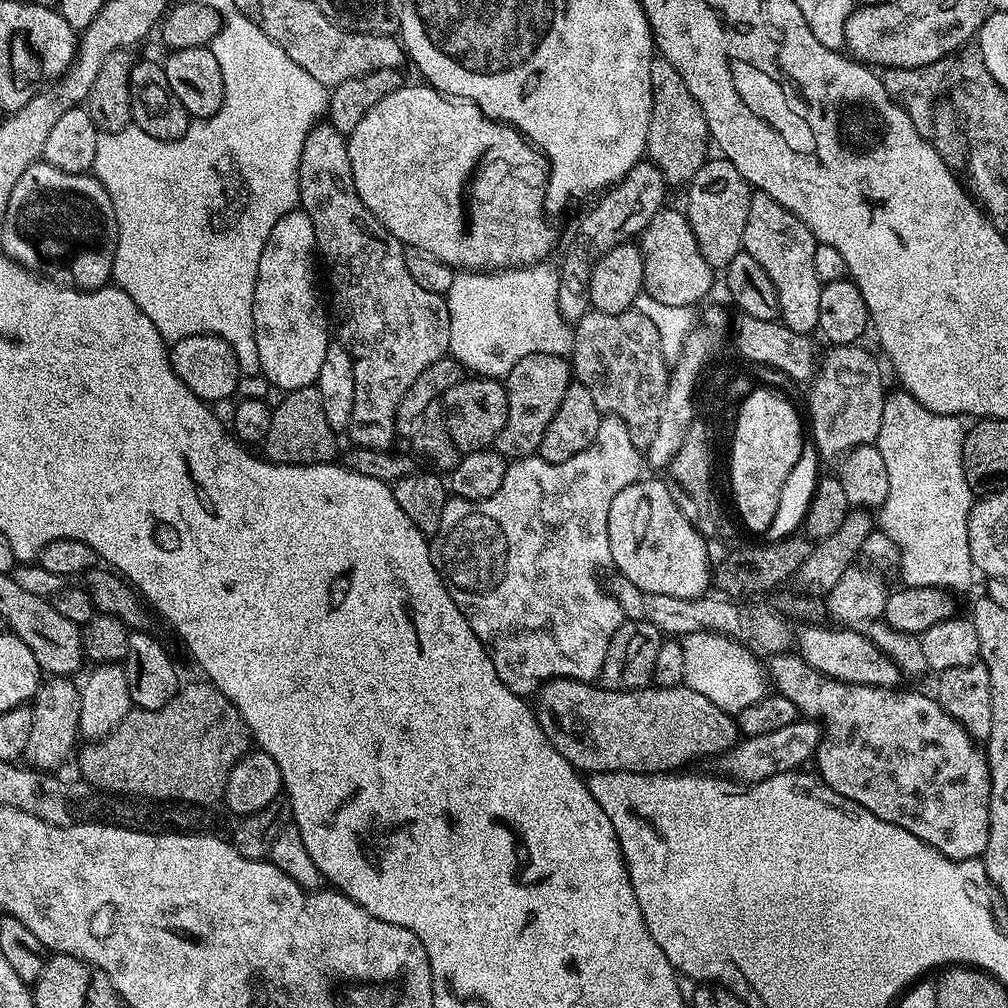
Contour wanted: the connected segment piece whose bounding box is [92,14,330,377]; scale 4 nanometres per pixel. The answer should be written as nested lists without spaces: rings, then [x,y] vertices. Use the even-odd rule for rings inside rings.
[[[239,14],[225,15],[223,24],[210,45],[214,58],[218,58],[218,66],[222,66],[222,82],[224,83],[224,101],[220,109],[209,120],[193,119],[189,123],[184,136],[177,140],[156,140],[150,134],[135,126],[122,128],[117,132],[101,131],[98,135],[98,150],[94,150],[92,172],[102,182],[106,194],[110,194],[110,202],[116,215],[116,253],[112,267],[112,280],[115,287],[122,289],[130,298],[134,298],[134,306],[154,322],[154,330],[166,342],[175,342],[192,335],[221,336],[234,352],[237,366],[245,377],[257,375],[258,342],[254,330],[254,286],[258,278],[258,262],[262,258],[262,250],[266,246],[266,238],[270,238],[270,230],[274,230],[274,222],[286,214],[297,211],[300,195],[298,194],[298,162],[302,158],[302,146],[306,142],[306,134],[327,113],[329,89],[325,88],[318,78],[306,74],[294,58],[290,58],[278,47],[250,18]]]

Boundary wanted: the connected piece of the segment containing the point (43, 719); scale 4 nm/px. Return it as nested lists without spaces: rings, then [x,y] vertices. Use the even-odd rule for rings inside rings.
[[[52,676],[45,679],[30,701],[32,710],[30,738],[26,741],[23,759],[41,773],[48,774],[53,770],[60,770],[56,768],[62,767],[67,762],[68,755],[70,755],[70,760],[77,747],[76,740],[78,741],[80,736],[80,727],[78,726],[80,689],[77,681],[74,681],[75,679],[67,676]]]

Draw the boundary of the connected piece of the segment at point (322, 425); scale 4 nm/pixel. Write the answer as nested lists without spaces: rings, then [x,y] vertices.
[[[299,388],[287,393],[285,401],[272,409],[270,431],[266,434],[262,452],[274,464],[327,464],[335,461],[338,433],[322,414],[322,394],[315,388]]]

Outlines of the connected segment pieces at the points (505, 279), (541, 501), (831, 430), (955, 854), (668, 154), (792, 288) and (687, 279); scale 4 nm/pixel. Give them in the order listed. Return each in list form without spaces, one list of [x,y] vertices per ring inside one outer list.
[[[541,262],[538,264],[529,264],[527,268],[502,268],[499,270],[460,270],[456,272],[454,282],[450,286],[450,290],[446,294],[448,301],[448,313],[450,314],[450,342],[448,350],[451,359],[456,360],[460,367],[469,373],[475,374],[480,378],[506,378],[510,374],[510,370],[514,370],[514,366],[518,362],[522,362],[522,358],[526,358],[530,354],[550,354],[551,356],[567,357],[572,346],[573,325],[562,318],[562,314],[558,310],[558,278],[560,277],[559,267],[552,262]]]
[[[604,416],[596,424],[596,436],[589,448],[576,452],[574,458],[566,462],[551,464],[539,456],[528,456],[525,460],[513,460],[506,470],[506,478],[502,478],[502,486],[490,498],[485,500],[461,500],[450,498],[446,502],[446,510],[442,510],[442,526],[438,526],[438,534],[431,537],[430,551],[432,561],[438,570],[438,574],[444,579],[448,587],[450,598],[462,610],[466,622],[470,622],[470,630],[478,634],[482,646],[490,654],[490,662],[494,662],[494,670],[498,670],[498,678],[511,690],[515,696],[531,697],[539,692],[540,685],[546,680],[583,680],[585,682],[599,681],[600,671],[606,662],[606,650],[610,650],[610,638],[620,629],[626,617],[618,606],[618,602],[612,597],[611,591],[600,585],[596,575],[603,564],[612,564],[610,554],[610,534],[608,533],[608,519],[610,518],[610,502],[626,490],[635,480],[641,479],[640,464],[642,468],[641,449],[630,442],[630,430],[621,422],[618,416]]]
[[[859,343],[854,344],[838,344],[832,347],[829,347],[827,350],[828,353],[823,353],[822,359],[818,364],[818,371],[815,376],[812,377],[810,381],[810,387],[812,389],[808,392],[808,416],[806,412],[806,420],[812,423],[812,432],[810,428],[810,440],[815,444],[817,451],[821,457],[826,458],[826,456],[836,456],[835,458],[843,458],[847,456],[850,450],[854,450],[858,446],[863,444],[875,444],[876,439],[878,438],[878,430],[882,426],[882,406],[884,405],[884,397],[886,395],[886,387],[884,388],[884,376],[880,373],[880,364],[867,352],[866,349],[860,348]]]
[[[799,654],[771,657],[766,672],[775,691],[790,698],[801,717],[822,725],[814,765],[819,779],[830,786],[830,790],[858,802],[858,806],[870,810],[870,814],[902,830],[910,830],[910,834],[936,848],[946,858],[974,860],[983,857],[990,838],[988,757],[985,749],[937,702],[935,695],[900,692],[899,687],[875,688],[832,680],[811,668]]]
[[[663,58],[653,59],[650,66],[650,90],[652,109],[648,127],[647,159],[655,164],[656,169],[664,176],[665,185],[687,186],[710,156],[708,123],[702,114],[702,106],[698,106],[694,94],[686,90],[682,74],[678,74],[678,70]]]
[[[756,192],[750,202],[750,214],[746,218],[744,247],[754,262],[770,274],[780,303],[779,319],[795,332],[815,333],[818,329],[818,298],[822,287],[818,274],[814,274],[814,250],[817,239],[807,226],[790,210],[786,210],[774,198],[764,192]]]
[[[661,208],[640,233],[638,243],[644,267],[644,294],[663,305],[680,307],[693,307],[707,298],[714,269],[702,258],[688,217],[681,209]]]

